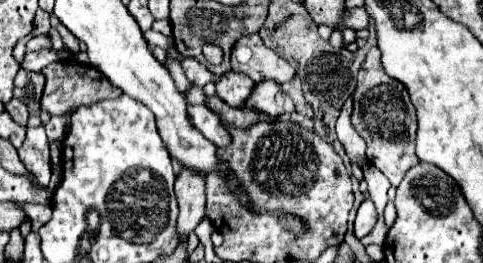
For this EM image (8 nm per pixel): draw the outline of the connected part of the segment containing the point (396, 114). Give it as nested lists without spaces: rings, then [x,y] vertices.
[[[370,48],[360,68],[358,86],[354,94],[352,124],[354,124],[354,130],[366,142],[368,162],[376,166],[392,182],[392,186],[398,186],[400,180],[404,178],[404,172],[420,162],[414,152],[416,130],[418,130],[416,108],[408,96],[406,86],[384,72],[378,48]]]

